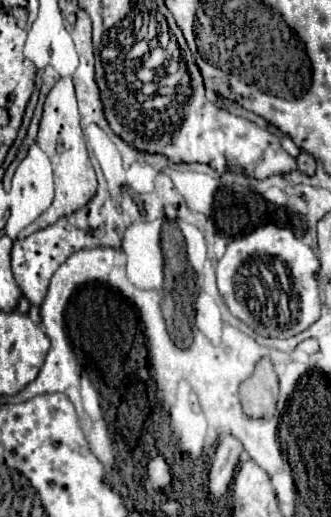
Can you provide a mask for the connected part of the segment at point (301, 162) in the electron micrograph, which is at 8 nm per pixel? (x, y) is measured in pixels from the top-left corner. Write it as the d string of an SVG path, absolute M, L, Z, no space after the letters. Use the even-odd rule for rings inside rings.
M301 152L301 154L297 156L297 166L299 166L299 170L301 170L303 174L307 174L307 176L313 176L313 174L315 174L315 158L313 158L311 154L307 154L307 152Z

